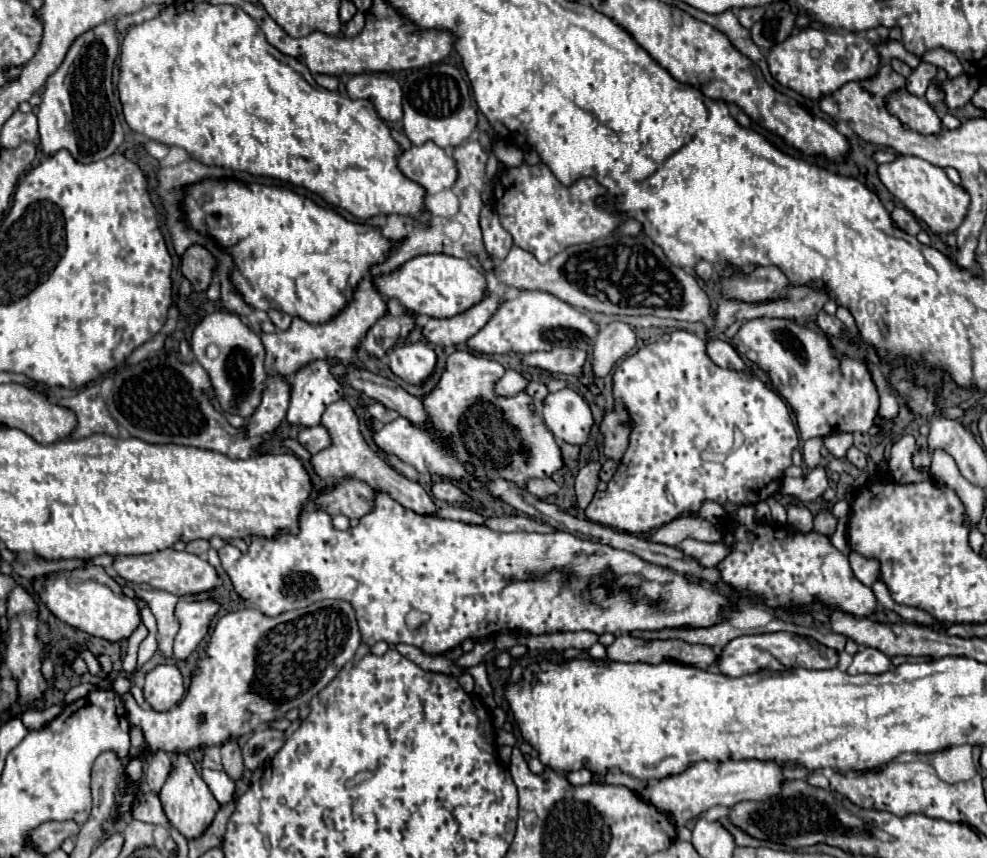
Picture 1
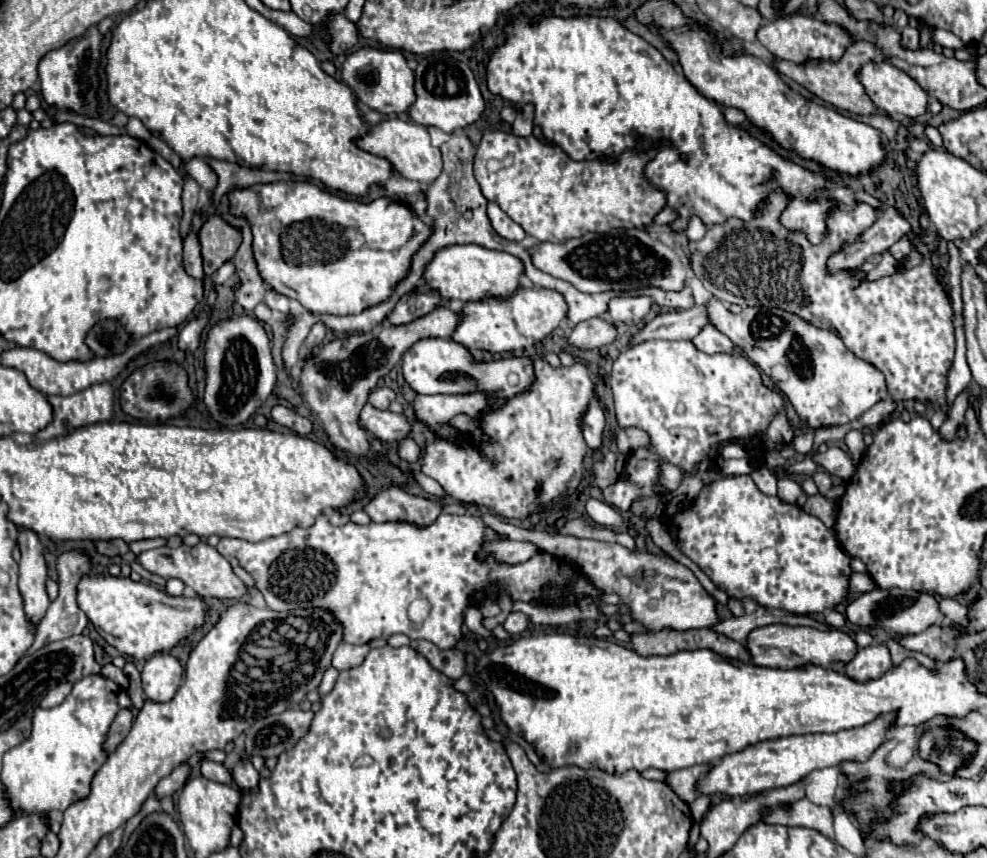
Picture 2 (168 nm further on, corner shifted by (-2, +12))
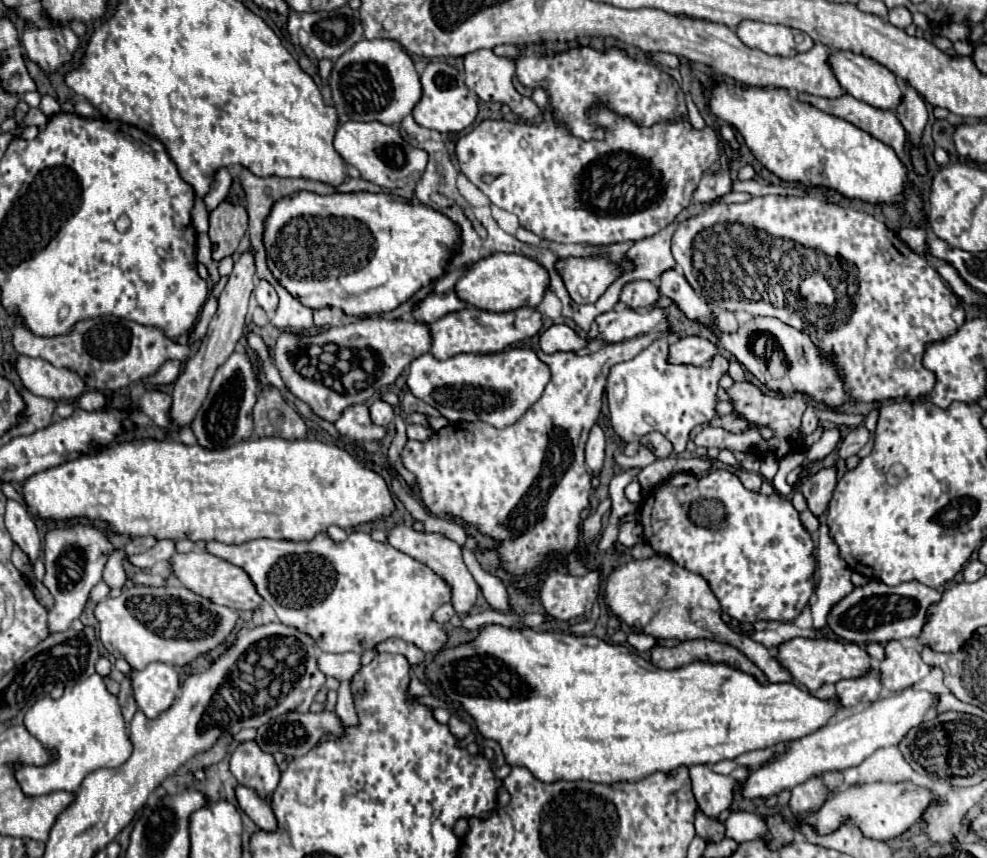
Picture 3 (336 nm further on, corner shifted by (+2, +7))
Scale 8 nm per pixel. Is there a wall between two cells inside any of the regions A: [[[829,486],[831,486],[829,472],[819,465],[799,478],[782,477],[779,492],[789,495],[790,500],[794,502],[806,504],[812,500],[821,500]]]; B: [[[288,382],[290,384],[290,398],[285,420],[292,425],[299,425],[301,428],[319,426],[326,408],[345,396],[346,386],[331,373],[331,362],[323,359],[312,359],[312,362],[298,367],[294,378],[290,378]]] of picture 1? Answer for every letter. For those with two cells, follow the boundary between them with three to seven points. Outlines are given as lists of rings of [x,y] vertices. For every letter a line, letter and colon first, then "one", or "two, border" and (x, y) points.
A: one
B: one

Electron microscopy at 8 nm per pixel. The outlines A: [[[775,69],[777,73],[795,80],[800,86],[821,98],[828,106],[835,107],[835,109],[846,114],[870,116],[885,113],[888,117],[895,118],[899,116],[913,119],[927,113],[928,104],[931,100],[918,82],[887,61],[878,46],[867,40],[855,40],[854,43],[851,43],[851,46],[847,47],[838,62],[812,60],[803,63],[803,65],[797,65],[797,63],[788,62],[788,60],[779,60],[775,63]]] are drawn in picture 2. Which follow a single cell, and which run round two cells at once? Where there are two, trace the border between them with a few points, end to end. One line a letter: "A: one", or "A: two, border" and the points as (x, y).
A: two, border (886, 61), (870, 61), (857, 74), (867, 95), (882, 113)

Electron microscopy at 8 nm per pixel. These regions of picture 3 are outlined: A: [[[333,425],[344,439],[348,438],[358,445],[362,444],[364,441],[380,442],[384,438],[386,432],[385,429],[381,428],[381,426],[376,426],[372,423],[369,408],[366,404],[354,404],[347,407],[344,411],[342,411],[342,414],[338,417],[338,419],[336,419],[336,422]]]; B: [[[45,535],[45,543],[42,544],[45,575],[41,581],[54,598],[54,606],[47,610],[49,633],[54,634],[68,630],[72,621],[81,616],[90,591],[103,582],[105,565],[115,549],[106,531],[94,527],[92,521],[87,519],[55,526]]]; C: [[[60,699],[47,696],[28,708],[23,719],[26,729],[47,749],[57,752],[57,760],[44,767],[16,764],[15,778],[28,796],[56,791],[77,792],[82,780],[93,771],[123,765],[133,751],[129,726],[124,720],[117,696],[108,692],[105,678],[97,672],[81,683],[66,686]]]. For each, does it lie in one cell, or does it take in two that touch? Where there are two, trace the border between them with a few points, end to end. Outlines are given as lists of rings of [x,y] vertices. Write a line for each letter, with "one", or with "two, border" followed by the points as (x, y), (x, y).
A: one
B: one
C: one

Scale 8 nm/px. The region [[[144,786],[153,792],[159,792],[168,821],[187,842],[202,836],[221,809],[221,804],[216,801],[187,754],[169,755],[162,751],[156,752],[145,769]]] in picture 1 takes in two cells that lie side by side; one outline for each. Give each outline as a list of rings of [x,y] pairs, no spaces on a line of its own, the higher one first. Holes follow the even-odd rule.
[[[162,751],[156,752],[149,759],[149,766],[145,769],[144,786],[159,792],[166,783],[173,770],[172,757]]]
[[[173,754],[171,757],[173,770],[159,791],[160,801],[168,821],[188,842],[204,834],[220,811],[221,804],[216,801],[187,754]]]

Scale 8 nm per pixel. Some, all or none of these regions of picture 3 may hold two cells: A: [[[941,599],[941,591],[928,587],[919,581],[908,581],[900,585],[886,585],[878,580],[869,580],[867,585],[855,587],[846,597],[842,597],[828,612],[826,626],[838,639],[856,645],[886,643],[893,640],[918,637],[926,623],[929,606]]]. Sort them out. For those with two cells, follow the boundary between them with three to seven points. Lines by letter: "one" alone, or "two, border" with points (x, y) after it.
A: one

